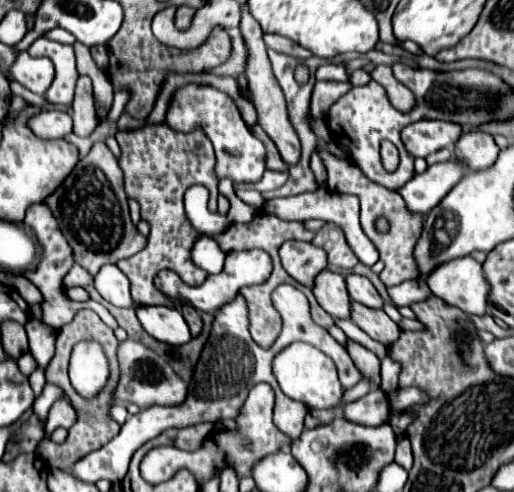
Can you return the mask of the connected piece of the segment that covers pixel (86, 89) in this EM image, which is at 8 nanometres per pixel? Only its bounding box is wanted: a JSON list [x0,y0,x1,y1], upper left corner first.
[73,75,99,137]

